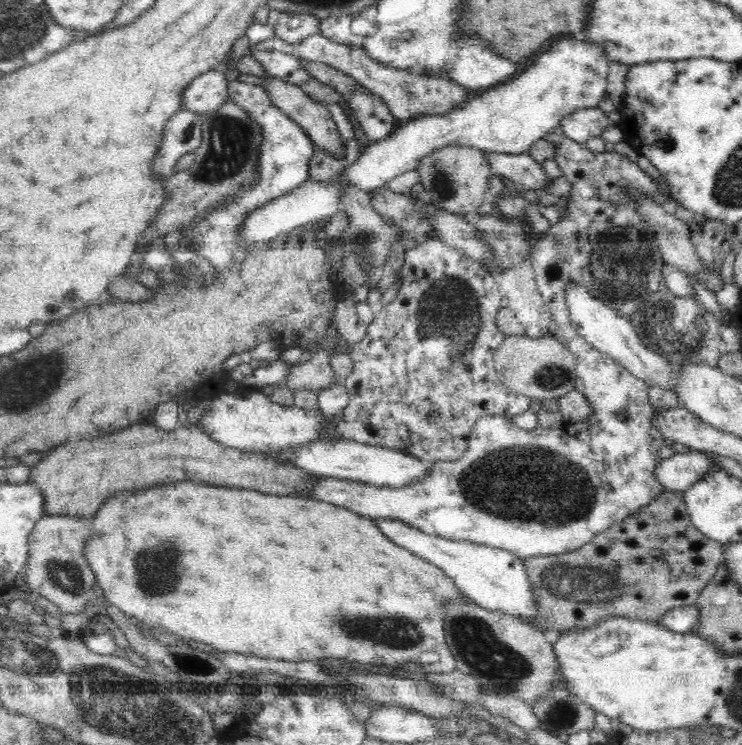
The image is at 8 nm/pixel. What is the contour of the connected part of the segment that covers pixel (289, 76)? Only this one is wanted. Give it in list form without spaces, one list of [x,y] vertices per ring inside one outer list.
[[[259,50],[251,54],[264,68],[270,77],[282,79],[295,85],[307,83],[311,76],[301,65],[302,59],[275,50]]]

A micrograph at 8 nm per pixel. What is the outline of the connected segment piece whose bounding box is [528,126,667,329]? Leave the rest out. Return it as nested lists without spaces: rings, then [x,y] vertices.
[[[557,126],[547,134],[547,139],[556,147],[555,158],[563,175],[572,183],[566,210],[561,212],[560,220],[552,224],[546,232],[540,233],[536,244],[531,246],[528,257],[532,259],[532,271],[536,278],[538,291],[551,314],[551,322],[557,329],[567,329],[570,316],[565,304],[565,288],[570,283],[580,283],[588,289],[590,295],[602,300],[610,308],[631,320],[633,314],[640,309],[643,302],[656,291],[667,290],[662,278],[663,261],[660,249],[655,243],[655,234],[638,214],[637,202],[629,195],[628,189],[636,189],[642,195],[650,195],[656,203],[663,205],[664,193],[650,175],[642,171],[638,164],[621,156],[616,151],[601,153],[592,152],[585,143],[568,138],[561,126]]]

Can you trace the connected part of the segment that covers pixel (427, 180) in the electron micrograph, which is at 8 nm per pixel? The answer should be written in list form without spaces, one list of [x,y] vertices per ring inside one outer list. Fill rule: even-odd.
[[[448,145],[431,152],[420,160],[417,171],[423,184],[424,201],[458,215],[476,212],[482,206],[490,178],[494,175],[485,151],[462,145]]]

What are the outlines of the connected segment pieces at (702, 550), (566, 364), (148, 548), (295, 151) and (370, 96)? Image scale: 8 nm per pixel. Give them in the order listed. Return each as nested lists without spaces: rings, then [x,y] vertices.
[[[664,490],[650,505],[622,522],[598,532],[588,544],[566,554],[530,556],[523,563],[537,602],[535,626],[542,630],[586,629],[600,619],[630,617],[656,623],[673,608],[694,605],[725,562],[722,543],[708,538],[692,524],[683,492]]]
[[[548,333],[542,338],[507,336],[493,356],[500,382],[508,389],[538,401],[558,400],[575,390],[577,384],[576,364],[572,353],[559,335]]]
[[[191,480],[119,493],[110,496],[91,517],[91,535],[84,549],[89,567],[106,600],[130,618],[153,628],[164,628],[187,641],[197,641],[222,652],[237,652],[248,656],[292,661],[344,658],[359,664],[384,665],[425,674],[452,672],[456,668],[455,658],[446,644],[442,628],[442,618],[447,616],[447,612],[442,608],[442,600],[465,597],[454,581],[442,576],[444,572],[440,572],[434,564],[418,558],[412,552],[406,552],[404,548],[390,542],[386,536],[382,536],[374,519],[314,499],[266,496],[252,489],[238,490]]]
[[[231,79],[229,81],[229,98],[261,126],[263,141],[259,150],[254,183],[246,183],[237,192],[237,195],[223,207],[208,211],[205,219],[201,221],[198,219],[193,222],[193,225],[184,227],[182,230],[183,236],[187,240],[191,240],[191,248],[194,252],[206,260],[210,260],[218,272],[226,272],[226,270],[230,270],[232,264],[244,260],[242,239],[238,232],[240,232],[246,216],[250,212],[254,212],[258,206],[266,204],[268,200],[278,198],[309,180],[310,160],[315,151],[315,145],[305,130],[298,126],[288,114],[270,102],[268,93],[261,85]]]
[[[362,87],[356,89],[347,99],[369,141],[382,140],[384,136],[388,138],[390,132],[394,132],[398,120],[392,116],[389,106],[378,95]]]

